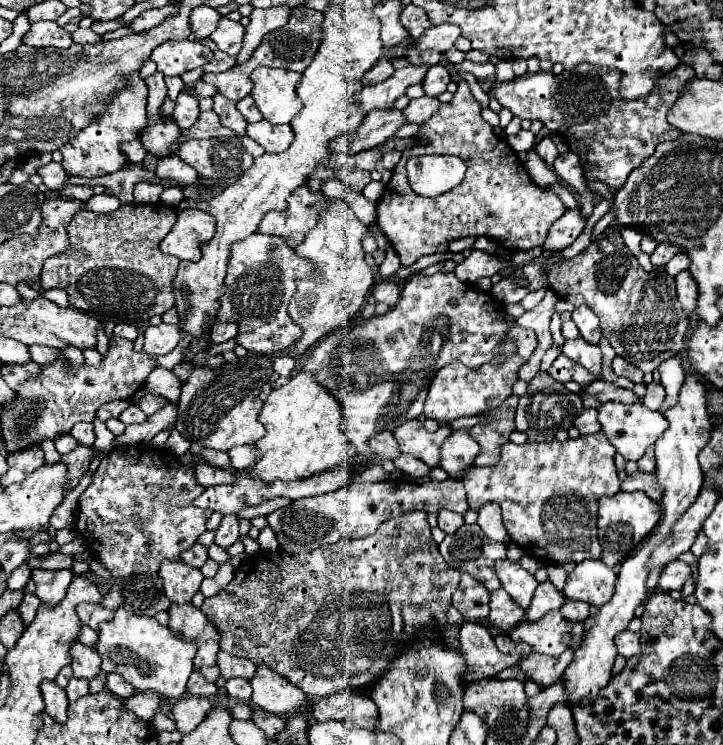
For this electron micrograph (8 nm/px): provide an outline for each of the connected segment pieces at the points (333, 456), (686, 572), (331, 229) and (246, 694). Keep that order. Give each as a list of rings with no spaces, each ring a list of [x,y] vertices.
[[[298,371],[286,385],[272,391],[258,415],[258,421],[266,427],[266,435],[256,441],[260,461],[250,469],[238,471],[236,477],[250,475],[268,483],[274,479],[294,481],[348,464],[349,459],[351,461],[358,455],[342,433],[344,421],[340,401],[336,401],[336,395],[330,389],[324,389],[324,385],[316,381],[314,373]]]
[[[672,561],[662,571],[660,581],[658,581],[658,589],[662,589],[662,591],[678,589],[680,591],[688,577],[692,577],[692,567],[688,563],[684,563],[684,561]]]
[[[324,197],[326,207],[320,209],[320,217],[316,219],[316,227],[306,235],[304,243],[296,249],[302,257],[316,263],[318,273],[322,277],[320,283],[300,281],[298,291],[288,305],[288,313],[294,323],[298,323],[304,331],[302,339],[294,347],[294,355],[302,355],[310,345],[314,345],[328,331],[336,329],[344,321],[352,319],[360,307],[364,305],[370,289],[374,287],[374,271],[364,261],[362,237],[368,233],[368,225],[364,225],[348,203],[338,197]]]
[[[228,679],[226,691],[228,691],[232,697],[244,699],[244,701],[248,701],[248,699],[252,697],[252,687],[250,687],[250,681],[248,681],[248,679]]]

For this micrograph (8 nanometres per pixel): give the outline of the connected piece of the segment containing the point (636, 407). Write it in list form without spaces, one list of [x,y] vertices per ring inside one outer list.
[[[604,403],[598,409],[598,419],[604,435],[626,461],[638,461],[646,453],[646,449],[652,447],[658,441],[658,437],[668,429],[668,421],[662,417],[660,411],[652,411],[640,403],[634,403],[634,405]]]

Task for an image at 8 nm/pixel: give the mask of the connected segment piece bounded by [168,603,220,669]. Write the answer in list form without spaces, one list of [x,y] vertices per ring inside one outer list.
[[[192,603],[172,605],[170,613],[170,629],[174,633],[182,633],[186,639],[198,641],[198,653],[194,657],[194,667],[216,665],[216,655],[220,651],[220,633],[216,625],[212,625],[204,613]]]

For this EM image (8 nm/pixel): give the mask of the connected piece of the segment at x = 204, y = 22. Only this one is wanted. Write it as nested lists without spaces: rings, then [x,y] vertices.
[[[200,5],[190,13],[190,27],[196,37],[210,37],[216,29],[216,21],[220,21],[220,13],[214,7]]]

